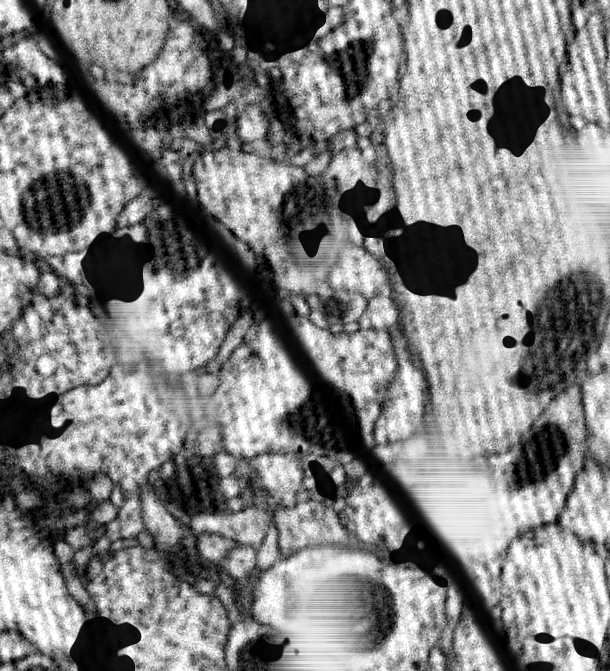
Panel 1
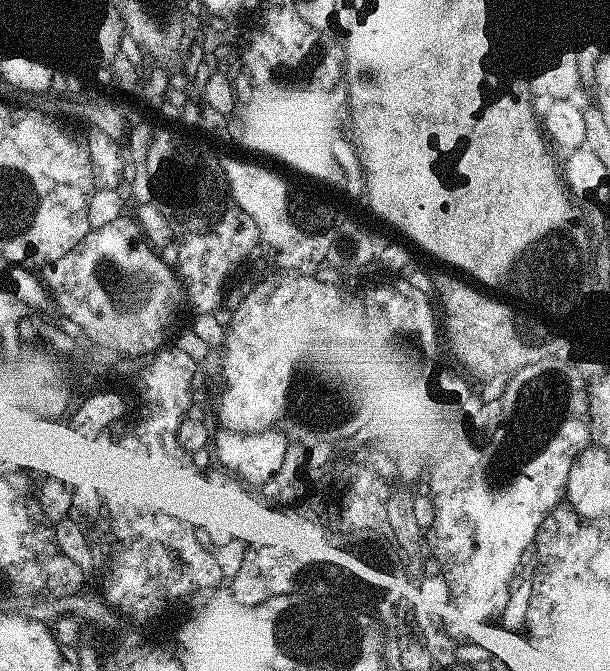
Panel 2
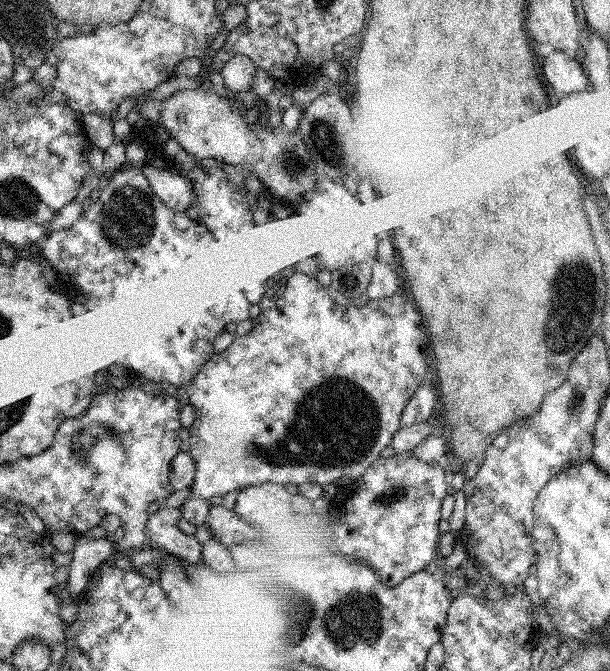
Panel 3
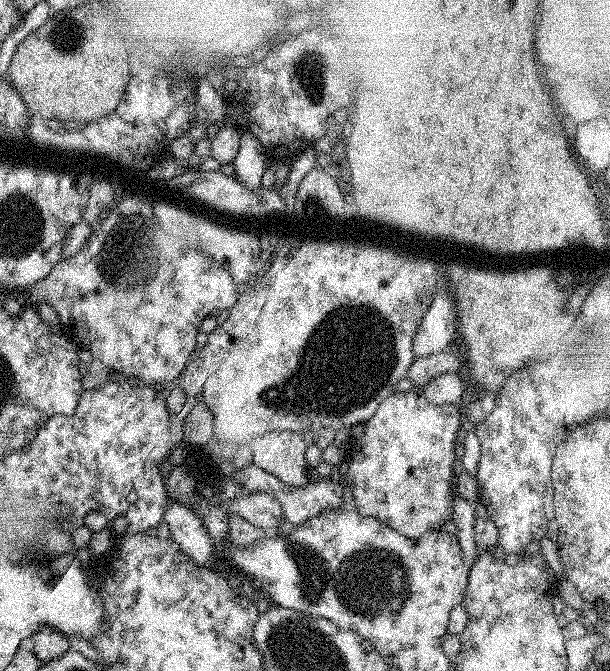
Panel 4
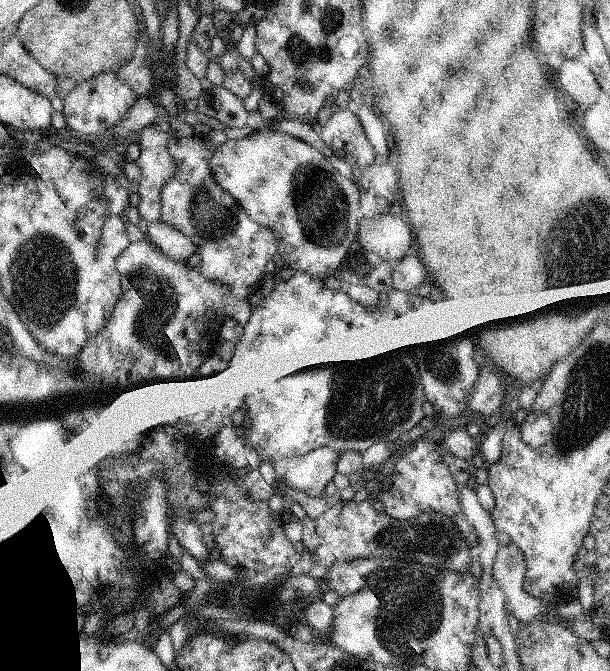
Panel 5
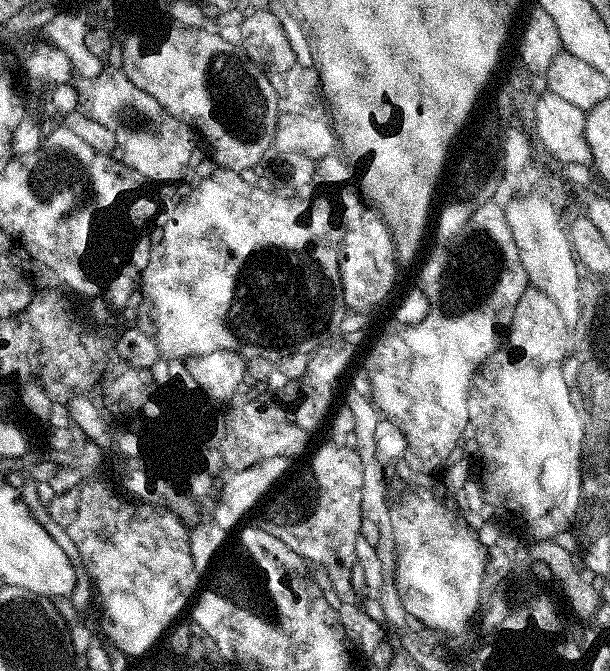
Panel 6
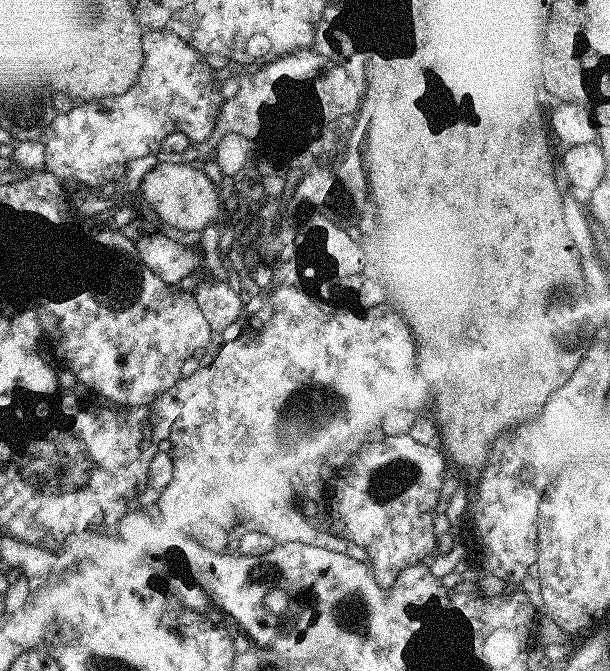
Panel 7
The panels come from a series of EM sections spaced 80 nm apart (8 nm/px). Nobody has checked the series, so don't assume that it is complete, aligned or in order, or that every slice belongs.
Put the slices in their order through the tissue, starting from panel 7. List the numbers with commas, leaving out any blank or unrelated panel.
7, 3, 4, 1, 6, 5, 2

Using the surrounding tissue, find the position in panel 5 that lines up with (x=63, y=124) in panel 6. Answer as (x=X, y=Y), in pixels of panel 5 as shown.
(x=146, y=229)

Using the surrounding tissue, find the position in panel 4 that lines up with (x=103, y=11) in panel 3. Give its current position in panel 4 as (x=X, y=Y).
(x=89, y=107)

